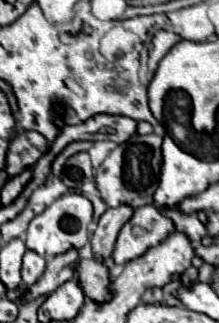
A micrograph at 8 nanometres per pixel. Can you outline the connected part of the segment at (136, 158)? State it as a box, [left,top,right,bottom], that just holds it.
[95,135,161,209]

